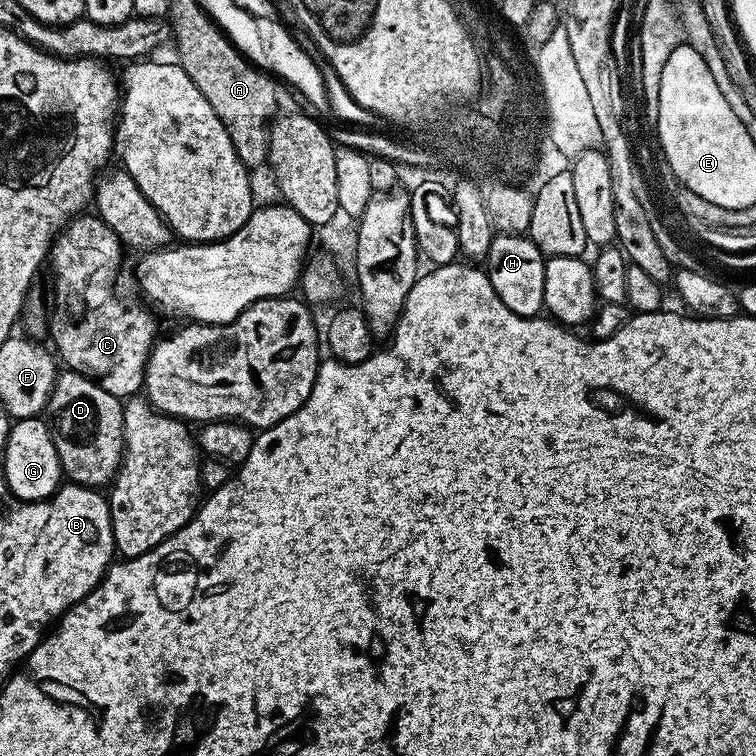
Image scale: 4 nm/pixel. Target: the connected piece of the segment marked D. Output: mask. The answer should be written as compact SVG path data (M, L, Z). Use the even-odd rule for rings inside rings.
M61 371L48 398L46 423L54 450L58 450L61 473L71 483L99 489L111 481L124 456L124 405L121 397L102 390L102 386L82 374Z

